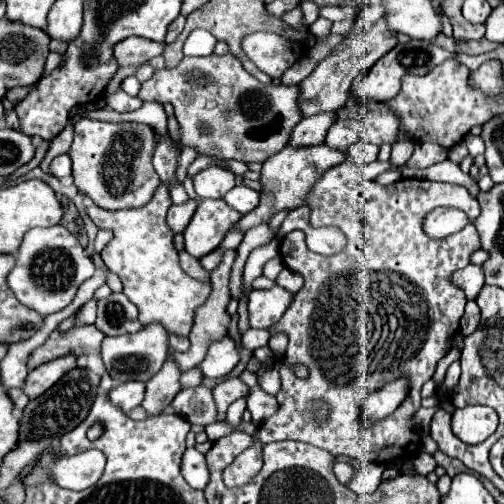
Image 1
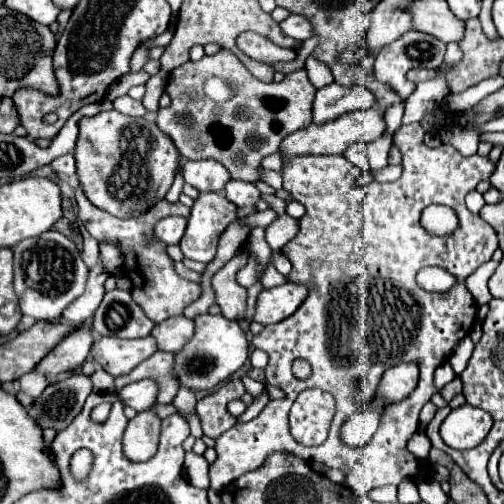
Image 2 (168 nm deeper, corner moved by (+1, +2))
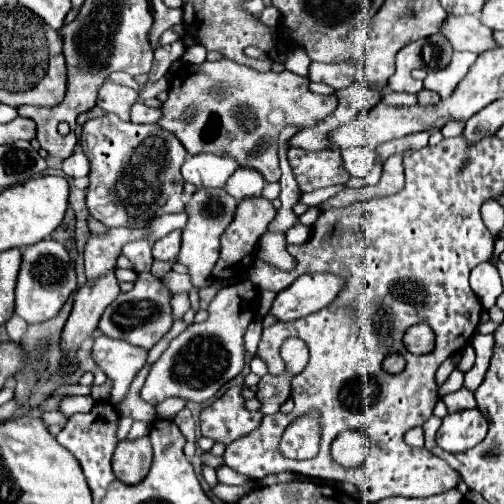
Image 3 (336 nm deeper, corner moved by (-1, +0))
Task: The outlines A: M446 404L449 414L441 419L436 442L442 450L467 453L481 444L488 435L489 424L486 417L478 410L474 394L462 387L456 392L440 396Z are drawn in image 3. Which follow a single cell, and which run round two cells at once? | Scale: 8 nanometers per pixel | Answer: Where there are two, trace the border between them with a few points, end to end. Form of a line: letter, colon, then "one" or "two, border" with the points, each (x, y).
A: two, border (476, 408), (459, 409), (449, 413)

